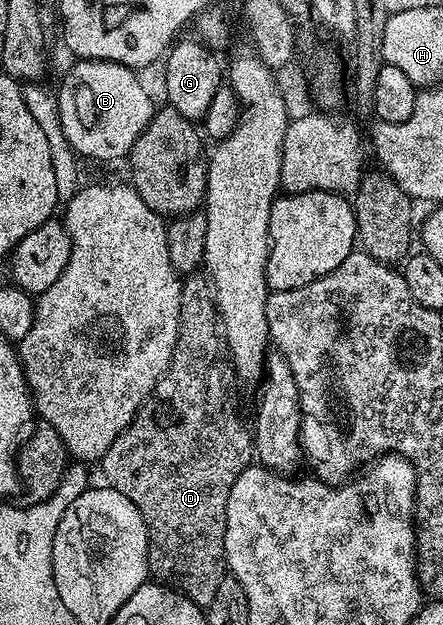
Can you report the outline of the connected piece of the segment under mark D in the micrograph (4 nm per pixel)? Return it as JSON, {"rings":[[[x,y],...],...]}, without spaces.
{"rings":[[[189,275],[184,278],[181,286],[181,306],[179,307],[179,331],[175,339],[175,351],[169,364],[169,369],[159,379],[153,389],[153,394],[141,406],[132,423],[119,434],[115,443],[102,455],[99,462],[101,473],[105,476],[104,484],[108,488],[119,491],[119,495],[127,495],[131,503],[143,515],[143,523],[147,527],[149,536],[149,572],[160,584],[176,589],[185,597],[190,597],[196,605],[208,607],[211,599],[215,599],[215,590],[227,575],[225,563],[225,532],[227,531],[227,499],[231,499],[231,487],[235,487],[235,479],[239,479],[242,471],[249,468],[255,457],[253,448],[253,434],[250,426],[245,426],[237,418],[237,409],[229,402],[229,393],[225,390],[225,369],[227,373],[227,353],[223,348],[223,338],[217,320],[217,305],[213,302],[211,286],[204,276]]]}

